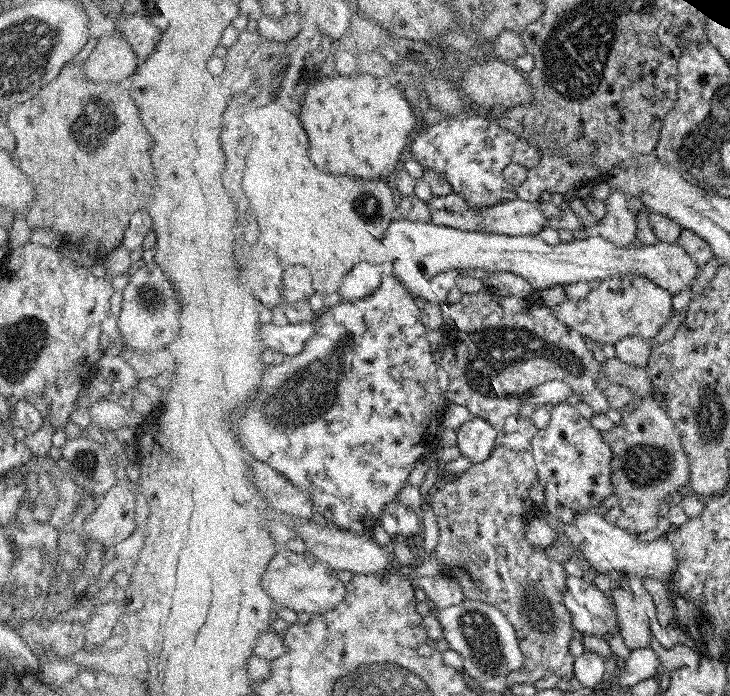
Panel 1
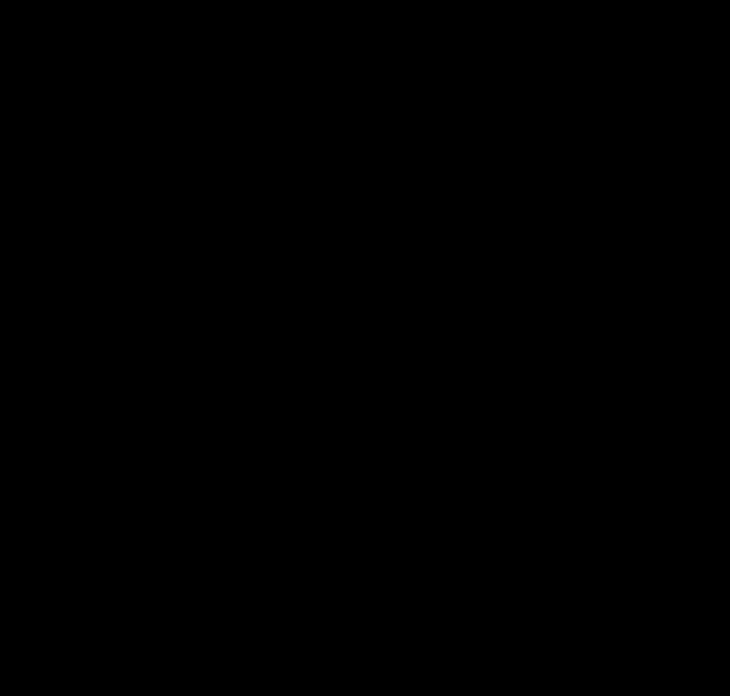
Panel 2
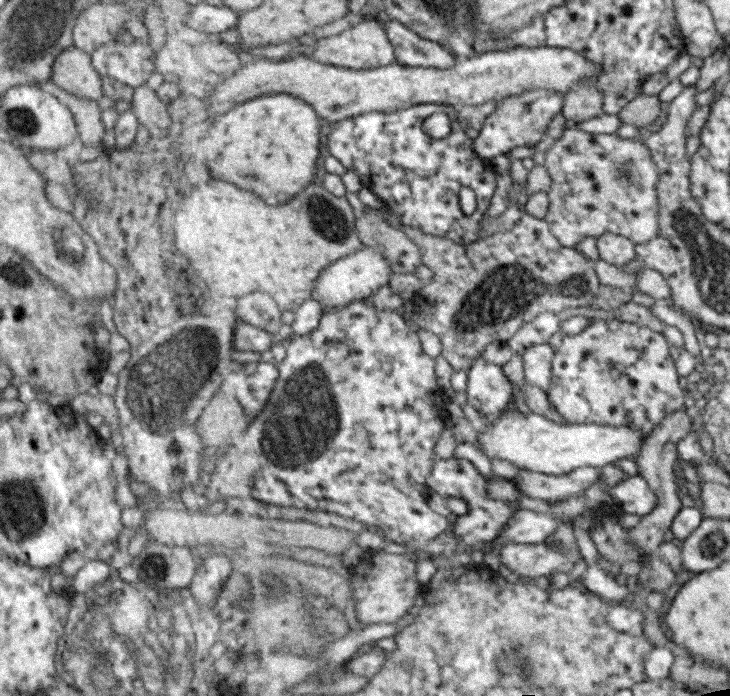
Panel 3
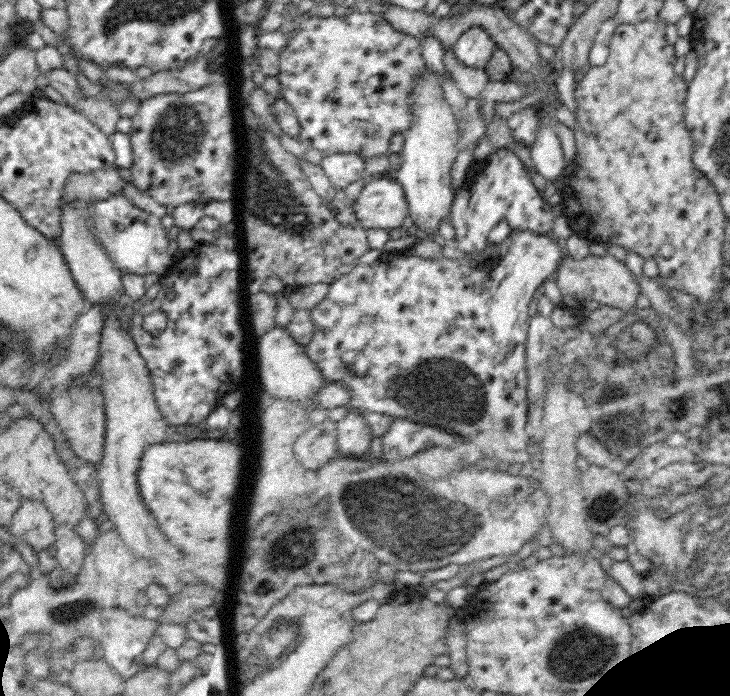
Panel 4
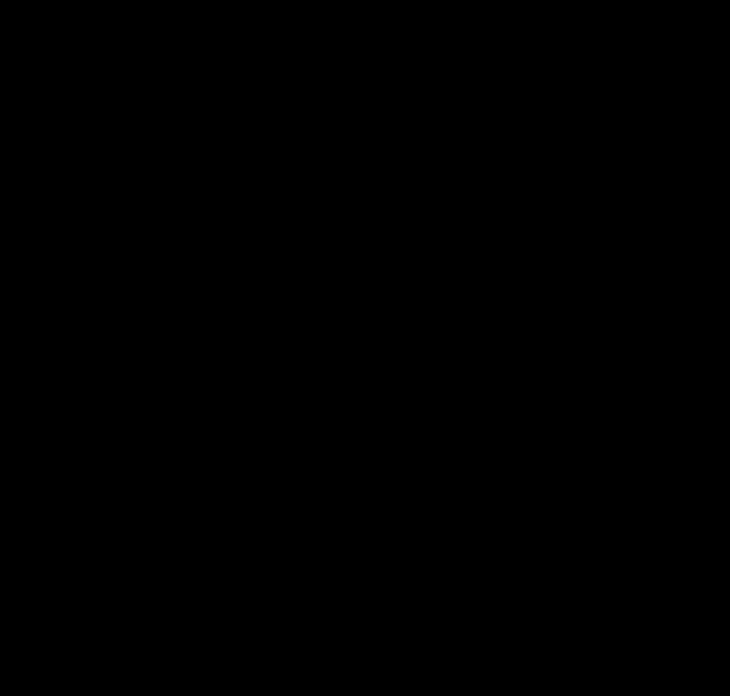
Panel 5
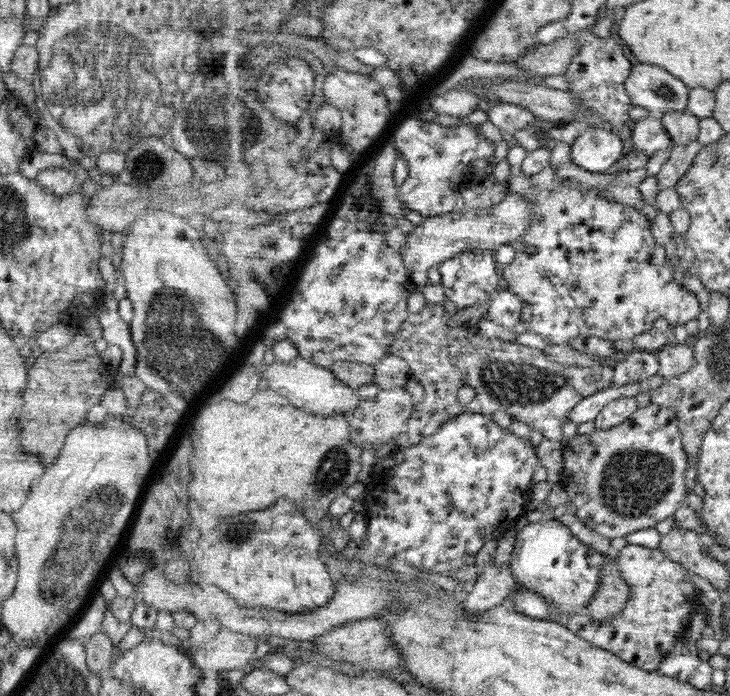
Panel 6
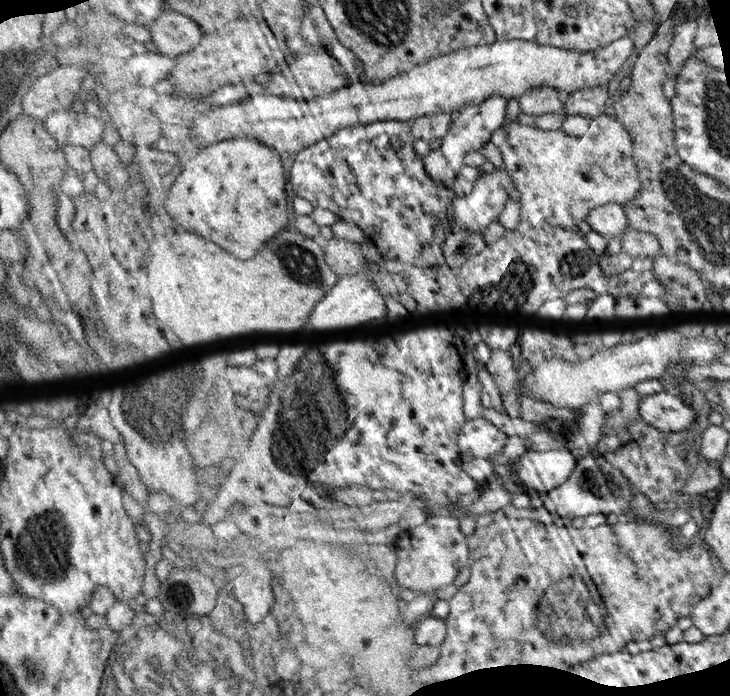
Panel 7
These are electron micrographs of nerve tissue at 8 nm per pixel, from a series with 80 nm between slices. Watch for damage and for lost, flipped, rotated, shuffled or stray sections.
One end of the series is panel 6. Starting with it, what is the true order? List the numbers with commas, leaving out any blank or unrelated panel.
6, 4, 3, 7, 1

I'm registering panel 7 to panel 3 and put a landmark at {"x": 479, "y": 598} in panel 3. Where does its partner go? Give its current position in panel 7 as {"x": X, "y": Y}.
{"x": 523, "y": 551}

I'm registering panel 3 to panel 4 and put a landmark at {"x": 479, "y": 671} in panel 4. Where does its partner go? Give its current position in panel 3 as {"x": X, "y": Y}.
{"x": 13, "y": 426}

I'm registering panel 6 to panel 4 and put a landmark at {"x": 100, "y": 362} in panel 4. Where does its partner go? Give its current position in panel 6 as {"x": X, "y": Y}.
{"x": 435, "y": 613}

